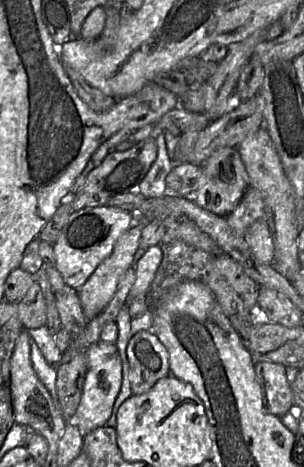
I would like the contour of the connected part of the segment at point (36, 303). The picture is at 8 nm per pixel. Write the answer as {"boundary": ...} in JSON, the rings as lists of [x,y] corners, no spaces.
{"boundary":[[[35,280],[26,295],[17,302],[19,318],[25,330],[46,326],[47,306],[39,283]]]}

